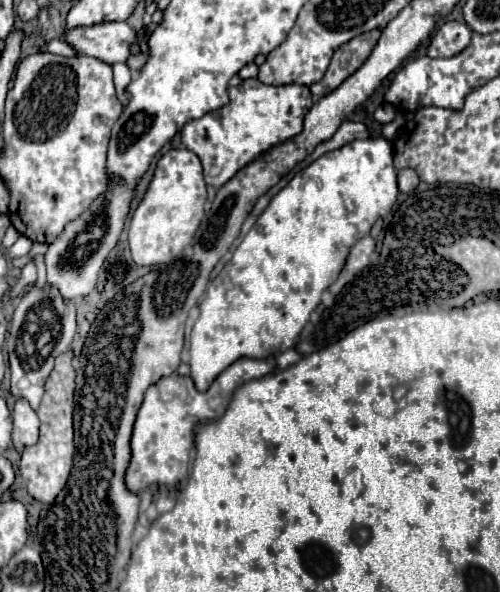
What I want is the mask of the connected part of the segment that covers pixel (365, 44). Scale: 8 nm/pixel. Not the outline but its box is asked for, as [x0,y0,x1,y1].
[310,29,380,97]

